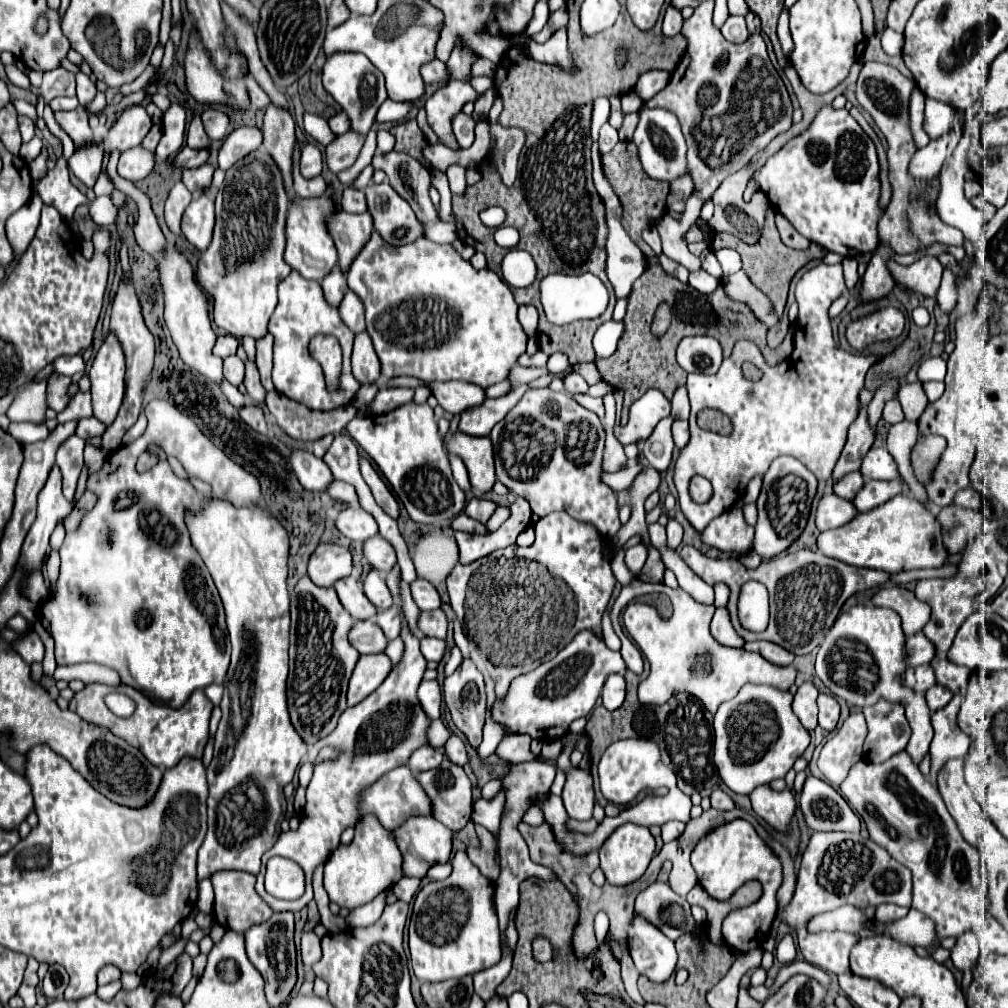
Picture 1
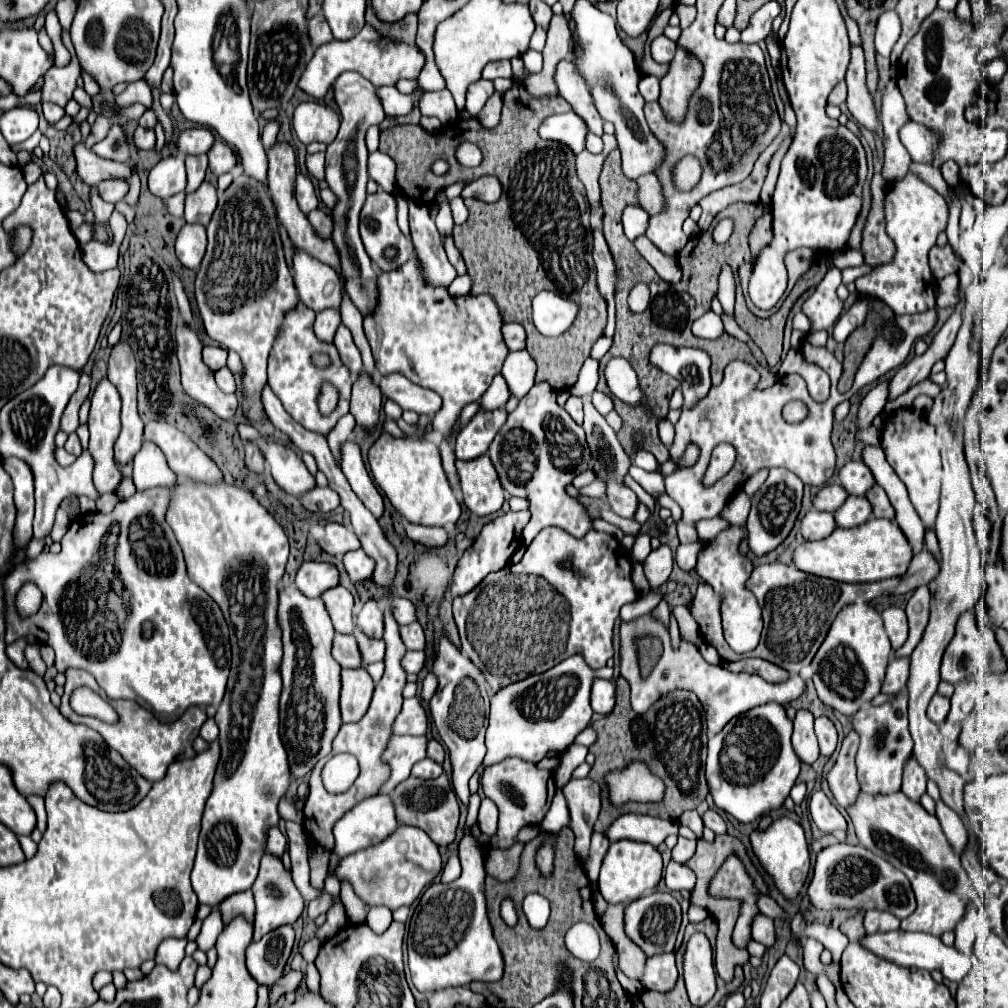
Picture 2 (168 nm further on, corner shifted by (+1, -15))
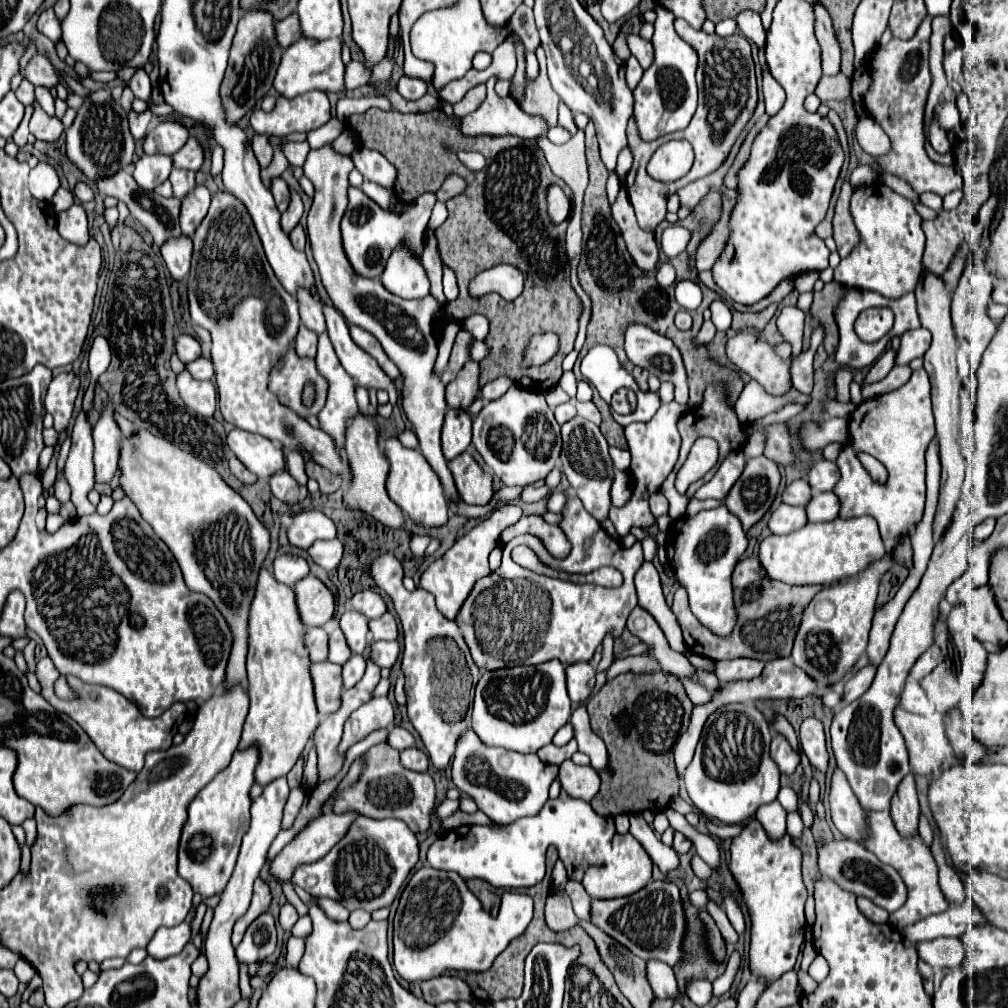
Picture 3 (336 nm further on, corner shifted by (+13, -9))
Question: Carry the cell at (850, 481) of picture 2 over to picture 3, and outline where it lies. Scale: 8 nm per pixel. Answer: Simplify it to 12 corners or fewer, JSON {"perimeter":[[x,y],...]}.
{"perimeter":[[830,460],[812,466],[808,482],[814,492],[834,490],[840,472]]}

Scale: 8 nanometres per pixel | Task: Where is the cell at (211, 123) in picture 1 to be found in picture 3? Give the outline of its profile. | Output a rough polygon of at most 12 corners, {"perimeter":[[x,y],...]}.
{"perimeter":[[164,120],[144,140],[146,154],[176,154],[186,126]]}

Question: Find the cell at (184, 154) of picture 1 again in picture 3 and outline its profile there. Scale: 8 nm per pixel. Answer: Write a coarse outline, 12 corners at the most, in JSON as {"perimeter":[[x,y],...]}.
{"perimeter":[[144,154],[134,164],[134,180],[154,190],[168,180],[172,158]]}

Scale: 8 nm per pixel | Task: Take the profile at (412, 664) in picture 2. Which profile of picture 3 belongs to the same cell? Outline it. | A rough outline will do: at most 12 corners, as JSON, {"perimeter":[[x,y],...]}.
{"perimeter":[[372,642],[372,660],[392,668],[400,656],[398,642]]}

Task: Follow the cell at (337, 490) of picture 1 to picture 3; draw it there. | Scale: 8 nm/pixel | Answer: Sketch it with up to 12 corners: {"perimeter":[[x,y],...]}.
{"perimeter":[[288,472],[272,476],[274,496],[298,504],[310,494]]}

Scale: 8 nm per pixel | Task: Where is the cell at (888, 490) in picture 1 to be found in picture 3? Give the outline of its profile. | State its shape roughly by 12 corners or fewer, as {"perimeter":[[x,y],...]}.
{"perimeter":[[834,492],[814,494],[806,506],[808,522],[838,518]]}

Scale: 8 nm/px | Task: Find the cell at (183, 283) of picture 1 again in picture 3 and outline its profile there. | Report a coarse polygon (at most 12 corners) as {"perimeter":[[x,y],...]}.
{"perimeter":[[176,376],[182,400],[200,416],[214,416],[216,386],[194,380]]}

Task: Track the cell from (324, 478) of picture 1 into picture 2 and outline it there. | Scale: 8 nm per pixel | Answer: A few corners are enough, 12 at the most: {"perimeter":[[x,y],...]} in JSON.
{"perimeter":[[248,422],[238,424],[242,440],[260,448],[282,490],[300,496],[314,488],[314,476],[292,448],[268,442]]}

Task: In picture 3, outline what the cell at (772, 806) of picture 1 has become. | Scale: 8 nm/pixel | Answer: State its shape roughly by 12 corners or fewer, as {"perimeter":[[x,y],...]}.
{"perimeter":[[752,818],[730,870],[750,910],[752,976],[804,942],[802,852]]}

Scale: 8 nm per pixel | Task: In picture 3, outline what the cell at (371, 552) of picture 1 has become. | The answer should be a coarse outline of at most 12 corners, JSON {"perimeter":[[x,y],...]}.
{"perimeter":[[318,540],[308,548],[312,560],[324,570],[342,562],[340,540]]}

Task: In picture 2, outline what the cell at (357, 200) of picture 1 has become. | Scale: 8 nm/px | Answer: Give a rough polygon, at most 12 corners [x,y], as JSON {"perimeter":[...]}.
{"perimeter":[[316,208],[308,214],[318,238],[332,232],[332,216]]}

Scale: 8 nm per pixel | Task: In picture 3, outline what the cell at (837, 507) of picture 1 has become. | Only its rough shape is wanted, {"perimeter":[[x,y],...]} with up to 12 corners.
{"perimeter":[[782,504],[770,518],[774,534],[788,534],[808,524],[802,506]]}

